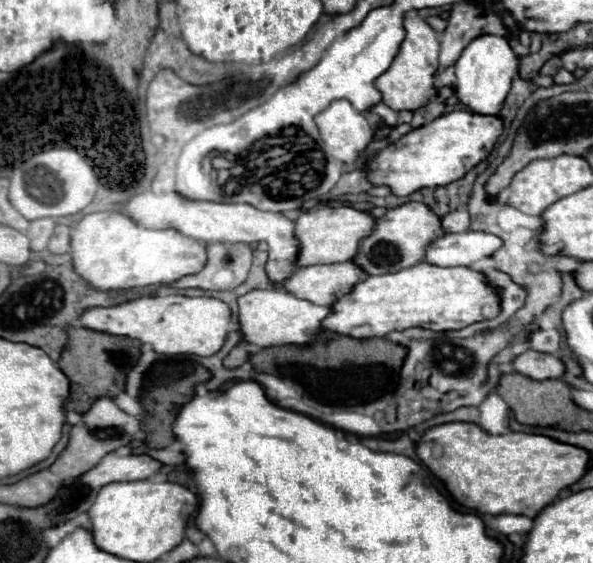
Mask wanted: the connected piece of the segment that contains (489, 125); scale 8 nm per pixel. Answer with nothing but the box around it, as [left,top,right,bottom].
[369,111,503,195]

